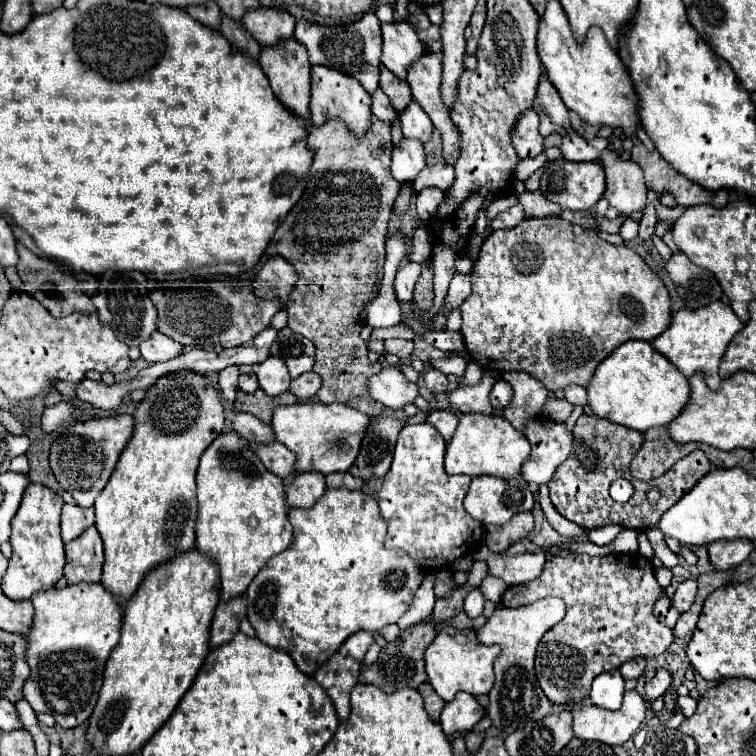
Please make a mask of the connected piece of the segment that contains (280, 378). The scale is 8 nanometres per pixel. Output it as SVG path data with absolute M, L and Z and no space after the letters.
M269 356L265 362L261 364L240 365L240 373L255 372L259 378L259 386L263 392L267 392L269 396L279 396L283 392L287 392L291 376L283 364L283 360L277 360L273 356Z

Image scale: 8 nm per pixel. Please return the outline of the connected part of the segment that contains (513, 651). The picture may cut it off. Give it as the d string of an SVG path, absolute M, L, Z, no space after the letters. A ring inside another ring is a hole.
M541 598L533 604L521 608L505 608L497 604L491 618L487 618L485 626L477 630L477 640L483 644L499 644L501 654L495 660L495 686L489 692L489 708L487 716L493 720L493 726L501 730L503 736L515 732L529 720L539 720L551 712L551 702L541 692L537 678L535 678L535 650L539 640L547 630L559 624L565 618L565 604L561 598Z

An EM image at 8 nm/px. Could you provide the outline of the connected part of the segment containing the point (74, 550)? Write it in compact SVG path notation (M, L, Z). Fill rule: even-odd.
M87 528L77 540L65 544L65 578L69 584L99 582L103 570L103 542L97 528Z

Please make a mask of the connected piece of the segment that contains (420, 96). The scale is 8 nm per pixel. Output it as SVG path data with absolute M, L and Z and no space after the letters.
M425 54L421 60L413 62L413 68L409 68L407 82L411 86L413 98L419 102L419 106L429 114L433 126L441 132L443 140L443 160L447 164L453 164L459 156L459 144L457 144L457 128L451 122L449 110L441 102L439 96L439 84L441 84L441 54Z

